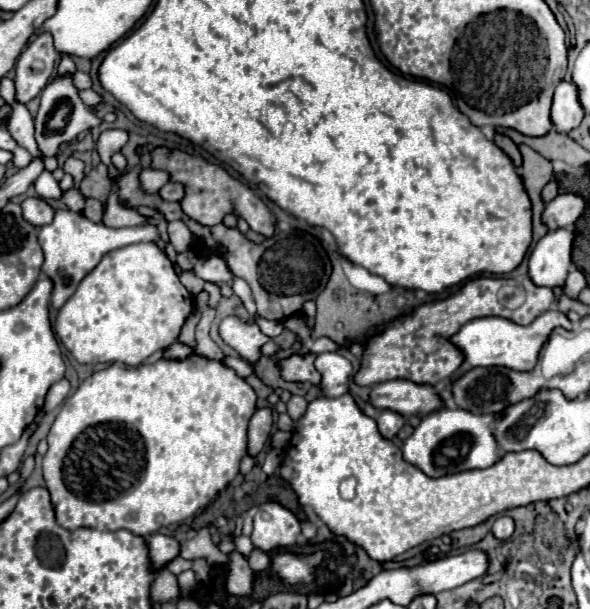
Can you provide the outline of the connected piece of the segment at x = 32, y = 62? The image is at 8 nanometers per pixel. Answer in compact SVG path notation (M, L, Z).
M42 32L26 46L16 64L16 98L28 102L42 92L54 74L58 52L52 44L52 34Z

